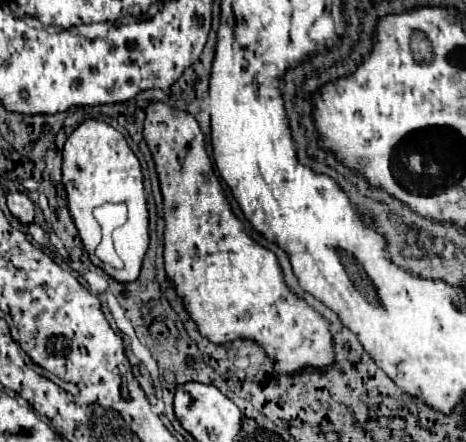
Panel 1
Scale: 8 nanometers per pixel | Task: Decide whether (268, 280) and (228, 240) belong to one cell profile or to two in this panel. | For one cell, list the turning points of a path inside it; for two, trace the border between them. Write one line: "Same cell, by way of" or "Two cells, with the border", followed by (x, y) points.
Same cell, by way of (258, 280), (247, 254)

